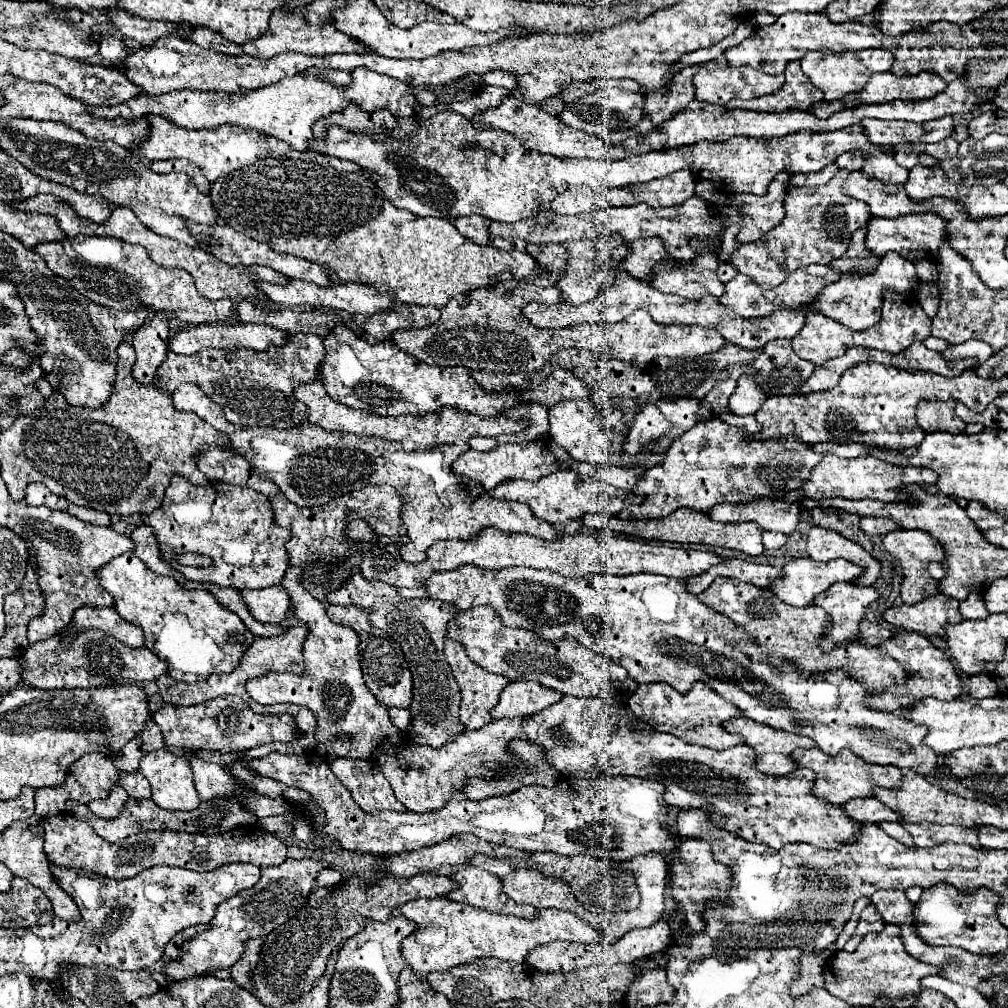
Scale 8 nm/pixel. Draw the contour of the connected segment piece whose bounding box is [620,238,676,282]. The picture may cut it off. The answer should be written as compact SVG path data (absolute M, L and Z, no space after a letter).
M644 238L628 244L628 248L630 248L630 254L620 264L620 268L632 274L636 280L650 282L650 270L654 270L658 262L676 264L676 260L666 252L664 242L660 238Z

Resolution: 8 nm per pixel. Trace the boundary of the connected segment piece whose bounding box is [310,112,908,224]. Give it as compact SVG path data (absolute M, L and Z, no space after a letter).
M438 112L428 120L418 116L400 118L398 128L390 130L390 136L384 138L384 142L350 134L340 126L326 126L326 132L326 140L312 140L310 150L352 160L358 166L378 174L382 192L396 208L410 210L416 216L434 216L446 220L480 214L490 220L510 224L524 218L534 218L540 210L550 210L550 202L570 186L580 184L600 192L606 188L650 182L678 170L690 170L696 178L710 180L720 192L762 196L776 174L818 172L826 164L832 164L840 154L850 152L850 146L866 154L866 162L860 168L862 172L886 184L904 184L908 178L908 170L898 166L892 154L878 150L878 146L874 146L862 134L862 124L824 134L802 130L772 140L734 136L726 142L698 142L692 146L628 156L616 162L554 158L550 154L542 156L536 150L526 150L518 138L504 130L476 130L468 118L456 112Z

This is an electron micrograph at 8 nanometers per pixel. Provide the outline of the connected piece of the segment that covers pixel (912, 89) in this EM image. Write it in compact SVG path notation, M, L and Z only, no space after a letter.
M924 71L908 78L896 78L893 73L873 74L861 93L859 101L866 104L882 104L902 98L902 100L922 100L934 98L946 88L946 82L938 74Z

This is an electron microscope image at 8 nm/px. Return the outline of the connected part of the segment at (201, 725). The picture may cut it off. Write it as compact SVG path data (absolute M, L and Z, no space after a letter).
M238 696L214 698L196 706L182 706L182 708L166 704L154 712L152 720L158 724L164 738L164 746L168 750L186 748L186 752L196 750L240 752L268 742L292 742L302 736L290 714L276 714L276 716L254 714L250 706L246 706L246 702Z

